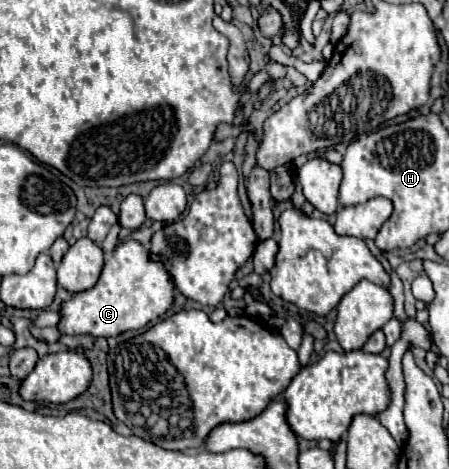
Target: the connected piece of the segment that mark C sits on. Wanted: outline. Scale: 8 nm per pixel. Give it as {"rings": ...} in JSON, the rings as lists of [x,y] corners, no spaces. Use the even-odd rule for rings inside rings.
{"rings":[[[122,241],[106,257],[98,283],[92,289],[74,293],[68,301],[60,305],[60,321],[56,327],[62,335],[92,335],[92,337],[114,337],[128,329],[142,329],[148,323],[162,317],[172,307],[172,301],[174,301],[172,293],[174,293],[174,287],[172,287],[172,281],[168,279],[168,273],[164,271],[164,265],[150,261],[148,247],[138,241]]]}

